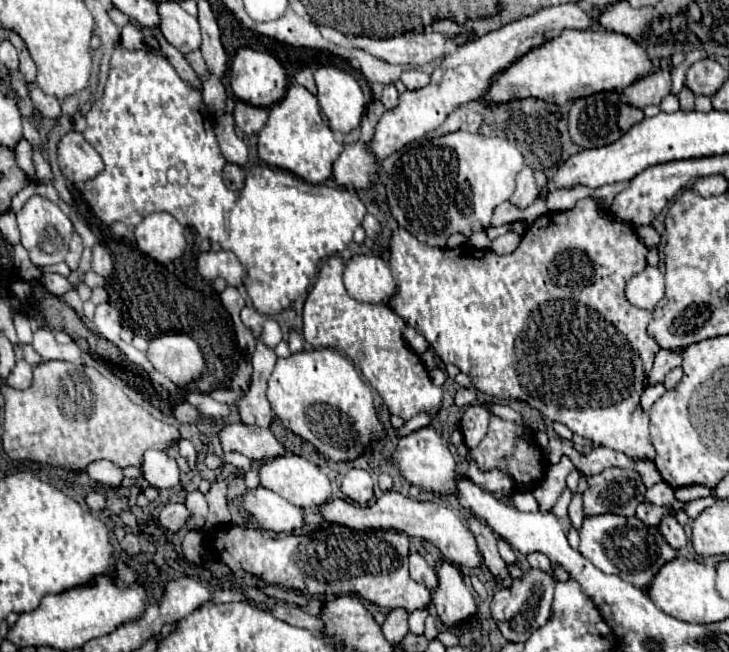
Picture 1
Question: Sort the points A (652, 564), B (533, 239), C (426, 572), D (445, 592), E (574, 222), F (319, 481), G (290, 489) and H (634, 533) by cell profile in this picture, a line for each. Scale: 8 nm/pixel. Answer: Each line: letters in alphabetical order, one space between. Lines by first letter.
A H
B E
C
D
F G

